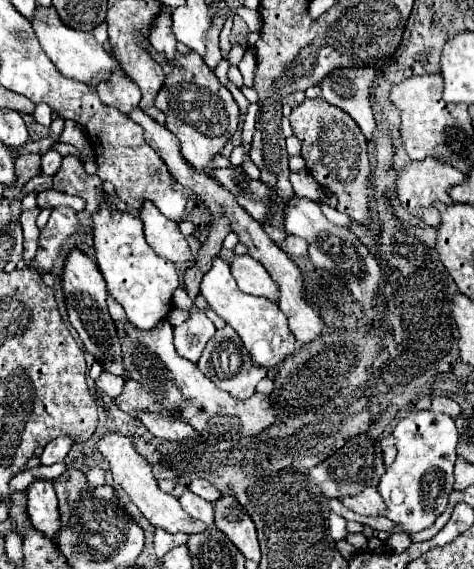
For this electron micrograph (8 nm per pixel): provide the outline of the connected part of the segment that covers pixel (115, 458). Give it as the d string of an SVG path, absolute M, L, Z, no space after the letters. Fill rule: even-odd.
M105 433L105 435L101 435L101 439L97 443L97 449L109 461L111 475L113 475L115 483L129 495L129 499L139 507L139 511L149 519L151 525L161 527L169 533L187 533L187 535L189 533L201 533L203 529L207 529L207 525L201 525L201 521L193 521L181 509L181 503L173 495L167 495L159 489L151 465L135 451L129 437L121 435L121 433Z

